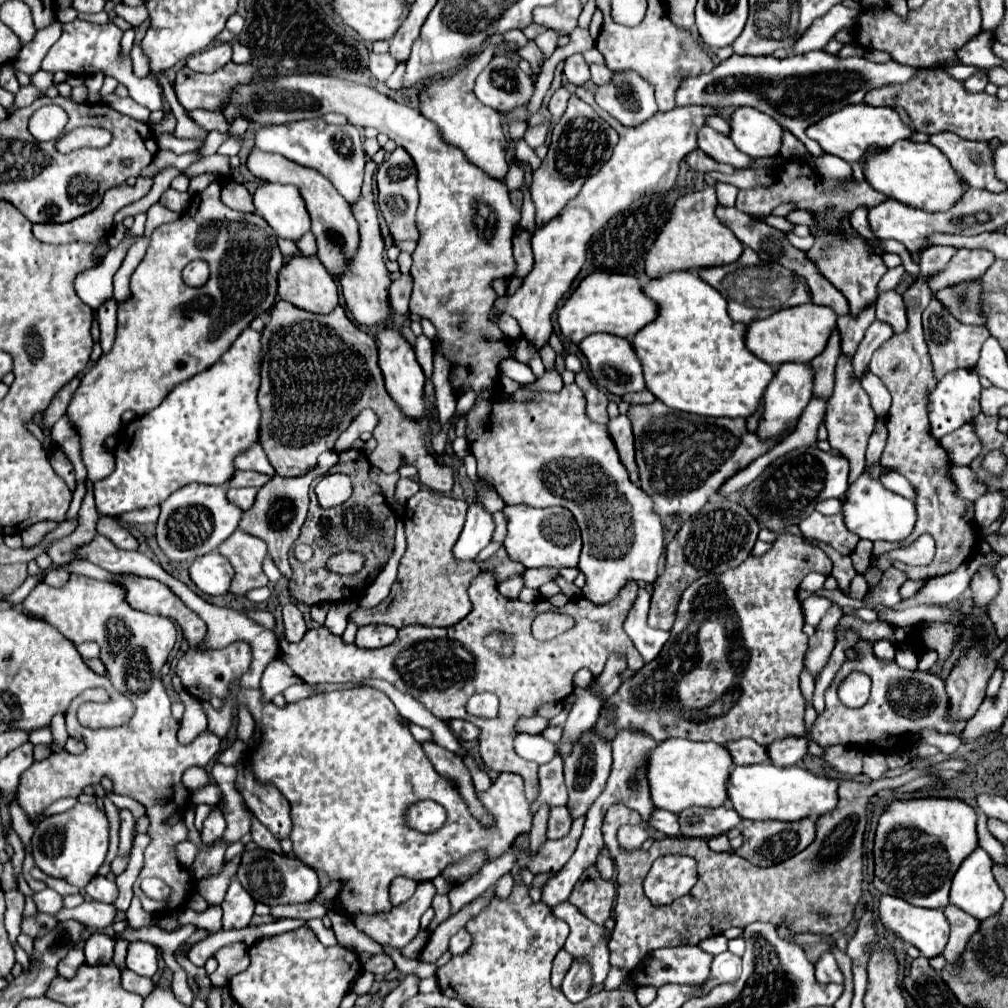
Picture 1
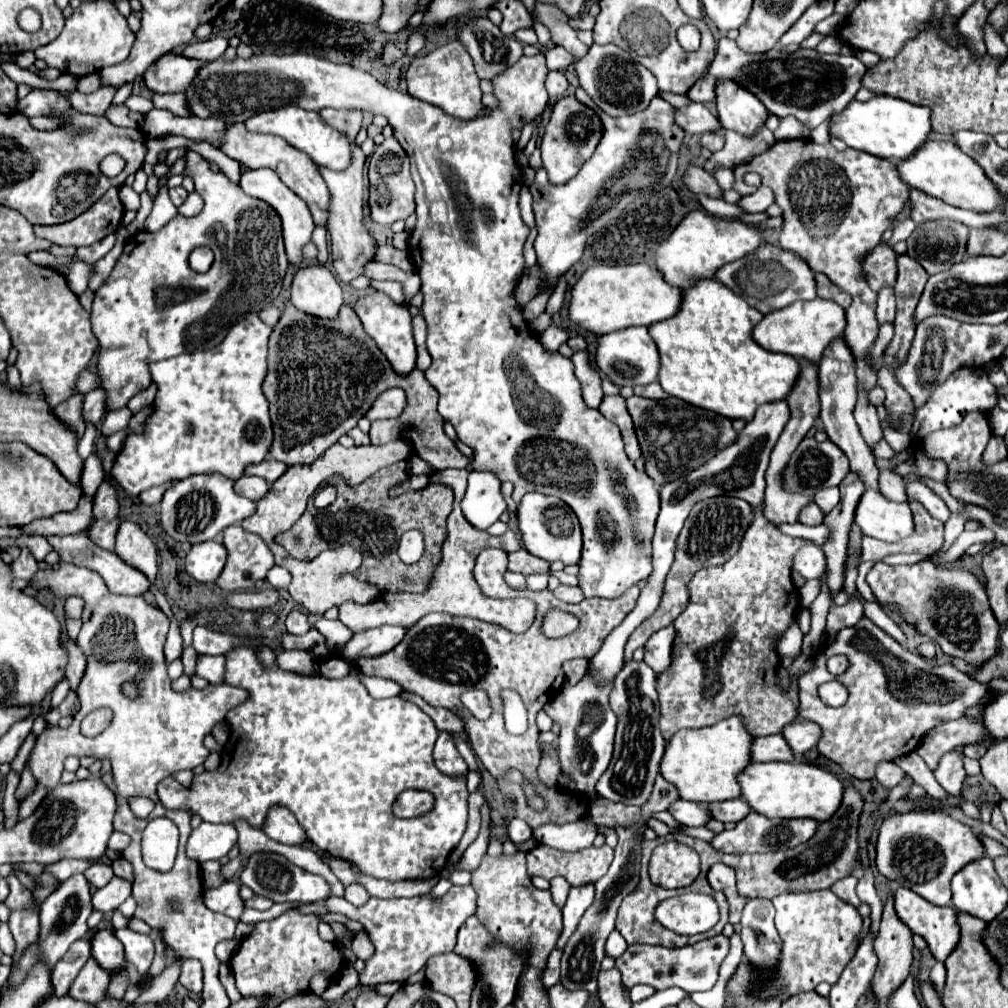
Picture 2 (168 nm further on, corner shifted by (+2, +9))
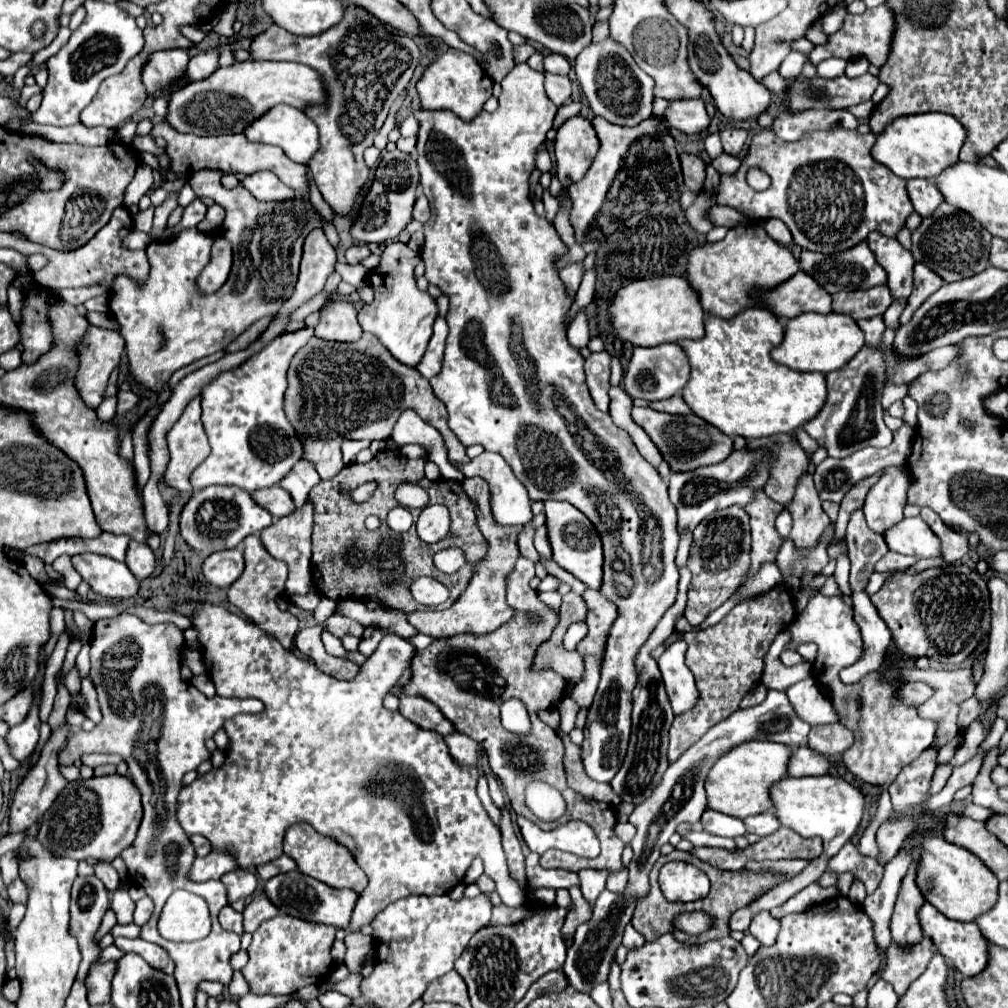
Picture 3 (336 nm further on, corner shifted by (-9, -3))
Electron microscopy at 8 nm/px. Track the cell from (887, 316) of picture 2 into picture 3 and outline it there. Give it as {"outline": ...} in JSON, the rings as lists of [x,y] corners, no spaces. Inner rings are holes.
{"outline":[[[877,231],[867,235],[867,245],[875,255],[877,263],[887,271],[887,285],[893,293],[893,299],[909,297],[913,285],[913,265],[915,259],[895,237],[885,237]]]}

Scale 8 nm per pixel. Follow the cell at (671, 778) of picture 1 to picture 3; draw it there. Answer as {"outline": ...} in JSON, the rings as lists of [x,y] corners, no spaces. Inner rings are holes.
{"outline":[[[747,741],[725,753],[707,777],[707,805],[715,811],[745,819],[751,815],[765,813],[773,807],[769,789],[787,775],[787,765],[791,759],[791,747],[783,743],[769,741]]]}

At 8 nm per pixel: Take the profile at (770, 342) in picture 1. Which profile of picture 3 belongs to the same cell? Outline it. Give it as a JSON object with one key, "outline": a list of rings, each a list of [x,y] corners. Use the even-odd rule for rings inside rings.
{"outline":[[[803,313],[787,321],[783,345],[779,345],[771,355],[777,363],[795,371],[821,371],[831,373],[841,369],[853,355],[863,347],[865,337],[853,317],[841,313]]]}

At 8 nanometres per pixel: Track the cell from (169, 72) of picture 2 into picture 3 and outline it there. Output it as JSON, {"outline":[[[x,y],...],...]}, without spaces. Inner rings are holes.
{"outline":[[[163,49],[149,55],[143,71],[141,81],[145,89],[151,93],[155,85],[173,85],[183,77],[183,65],[187,65],[189,55],[185,49]]]}

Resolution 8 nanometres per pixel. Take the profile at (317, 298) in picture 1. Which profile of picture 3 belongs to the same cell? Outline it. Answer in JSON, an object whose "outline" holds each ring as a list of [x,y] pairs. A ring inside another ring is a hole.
{"outline":[[[337,297],[323,309],[323,317],[315,327],[315,335],[323,341],[357,341],[361,339],[361,327],[357,323],[357,311],[353,303]]]}

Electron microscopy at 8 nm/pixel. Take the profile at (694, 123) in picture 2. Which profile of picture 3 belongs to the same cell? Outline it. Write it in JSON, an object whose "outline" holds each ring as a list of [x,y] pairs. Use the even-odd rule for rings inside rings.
{"outline":[[[671,99],[663,119],[667,119],[673,129],[683,131],[685,135],[699,135],[711,123],[701,99]]]}

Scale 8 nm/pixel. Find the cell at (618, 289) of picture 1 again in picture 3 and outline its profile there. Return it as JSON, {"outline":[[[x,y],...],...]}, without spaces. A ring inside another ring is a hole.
{"outline":[[[671,275],[633,281],[615,293],[609,313],[615,333],[641,347],[655,347],[659,343],[673,343],[681,339],[701,339],[705,335],[705,311],[699,305],[695,289],[683,277]]]}

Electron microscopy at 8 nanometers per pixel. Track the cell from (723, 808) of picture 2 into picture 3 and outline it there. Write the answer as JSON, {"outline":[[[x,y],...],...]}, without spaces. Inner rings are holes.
{"outline":[[[763,813],[763,815],[755,815],[755,817],[747,817],[745,825],[747,825],[747,833],[755,833],[759,837],[773,835],[781,827],[775,813]]]}

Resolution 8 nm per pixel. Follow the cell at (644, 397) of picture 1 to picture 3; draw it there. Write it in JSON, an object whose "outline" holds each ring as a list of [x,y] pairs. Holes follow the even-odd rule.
{"outline":[[[677,393],[675,397],[667,399],[667,401],[655,401],[655,403],[649,403],[651,409],[655,411],[663,411],[663,413],[671,413],[671,415],[689,415],[691,409],[687,407],[687,403],[683,401],[683,397]]]}

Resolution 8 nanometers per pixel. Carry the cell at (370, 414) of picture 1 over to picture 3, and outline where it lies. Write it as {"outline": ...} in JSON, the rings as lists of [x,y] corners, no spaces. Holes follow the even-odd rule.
{"outline":[[[407,409],[407,411],[401,413],[401,417],[395,423],[395,429],[391,433],[391,441],[397,447],[409,445],[409,443],[423,445],[427,451],[433,453],[433,463],[439,465],[441,475],[445,479],[463,481],[463,475],[455,467],[451,467],[449,461],[447,461],[447,447],[443,443],[441,433],[435,427],[423,423],[417,413],[411,413],[411,409]]]}

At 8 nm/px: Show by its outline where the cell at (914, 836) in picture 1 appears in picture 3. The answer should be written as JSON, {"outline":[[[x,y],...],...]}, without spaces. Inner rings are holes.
{"outline":[[[935,835],[927,837],[927,841],[921,845],[917,885],[923,891],[923,897],[945,917],[955,921],[975,921],[981,913],[987,913],[997,903],[999,881],[973,853]]]}

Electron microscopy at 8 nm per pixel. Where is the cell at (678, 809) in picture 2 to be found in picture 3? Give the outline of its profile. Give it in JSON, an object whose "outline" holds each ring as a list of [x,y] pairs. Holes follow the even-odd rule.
{"outline":[[[707,809],[701,817],[703,821],[703,827],[705,831],[713,833],[713,835],[721,835],[721,837],[739,837],[739,835],[745,835],[745,823],[737,817],[731,817],[731,815],[725,815],[725,813],[719,813],[719,811],[713,811],[713,809]]]}

